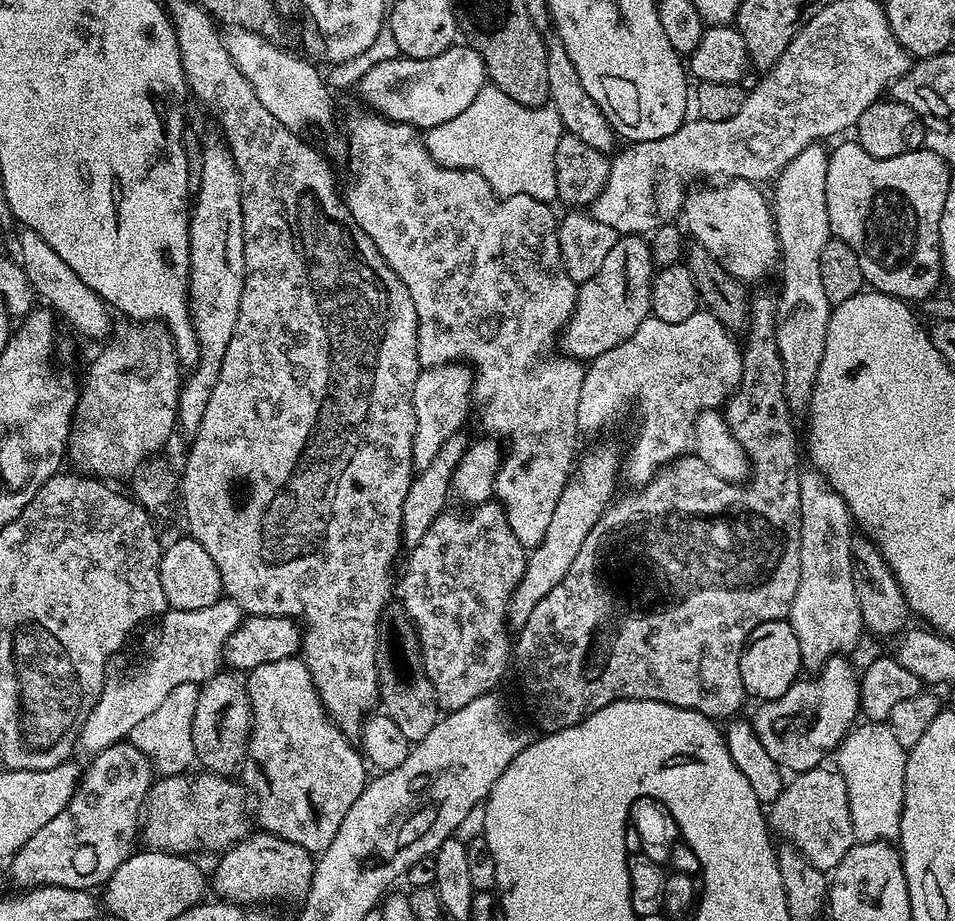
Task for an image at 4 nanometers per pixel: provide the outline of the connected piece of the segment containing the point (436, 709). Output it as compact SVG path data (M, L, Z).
M393 602L385 606L380 616L380 633L378 634L378 656L376 669L380 683L380 704L383 715L388 716L406 734L409 742L426 738L430 730L439 722L442 709L436 700L436 691L430 678L424 672L420 661L420 639L412 619L406 614L403 603Z

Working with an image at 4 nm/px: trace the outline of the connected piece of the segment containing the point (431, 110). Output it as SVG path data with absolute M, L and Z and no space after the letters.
M455 44L447 48L440 55L428 59L410 59L408 57L396 57L370 68L360 79L356 86L361 98L371 111L384 116L388 120L402 121L413 128L428 131L434 126L440 126L443 122L450 122L457 114L462 114L478 93L487 85L487 72L481 55L467 44Z

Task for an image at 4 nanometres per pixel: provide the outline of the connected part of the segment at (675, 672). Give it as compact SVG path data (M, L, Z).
M760 292L748 301L748 318L746 333L748 341L743 341L742 378L740 386L726 401L726 419L729 430L740 444L746 446L750 461L750 479L747 483L732 483L719 477L704 461L695 454L677 456L663 465L643 486L632 490L629 496L621 495L598 518L594 530L590 530L590 538L582 542L582 550L578 550L578 558L570 570L566 570L566 578L534 606L533 613L518 629L514 640L514 672L520 675L520 684L540 719L545 733L556 732L560 728L569 728L602 710L602 706L610 706L619 700L657 700L670 706L678 706L686 710L694 710L698 714L708 716L717 722L727 721L735 717L736 712L746 701L746 693L742 686L742 646L754 630L754 626L762 626L762 622L783 620L788 615L790 606L794 606L794 594L798 594L798 578L802 570L800 547L802 546L802 530L800 529L800 474L802 465L796 454L796 434L792 430L794 414L789 411L786 402L786 386L782 358L778 352L776 341L776 302L777 297L768 292Z

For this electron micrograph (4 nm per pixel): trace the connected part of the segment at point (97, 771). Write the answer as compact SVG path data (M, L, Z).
M121 742L95 753L91 760L92 765L83 771L68 807L62 814L54 814L30 842L10 857L12 880L17 889L53 884L96 890L107 885L114 870L132 855L132 843L138 840L142 828L142 809L154 783L150 758L146 758L138 746Z

